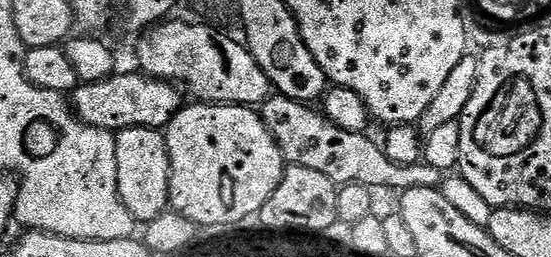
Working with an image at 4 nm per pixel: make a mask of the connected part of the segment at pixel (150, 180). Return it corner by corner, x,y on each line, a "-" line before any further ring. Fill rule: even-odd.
132,127
116,134
118,194
126,210
138,223
156,219
170,204
170,156
165,136
159,130

